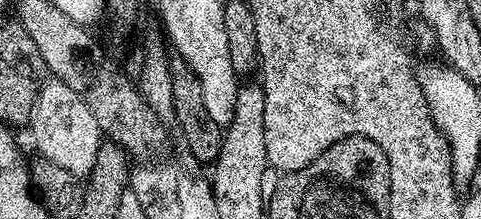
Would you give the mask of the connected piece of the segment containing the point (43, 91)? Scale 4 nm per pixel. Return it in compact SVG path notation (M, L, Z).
M59 81L51 82L45 82L37 90L32 110L30 128L36 138L36 151L70 173L87 177L94 169L94 161L98 161L98 149L102 142L100 126L98 121L94 121L94 113L90 113L90 105L86 105L74 89Z

